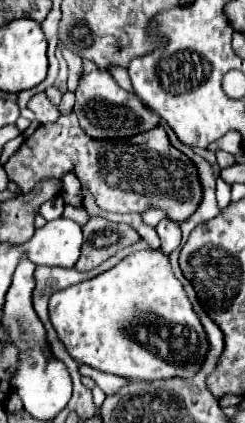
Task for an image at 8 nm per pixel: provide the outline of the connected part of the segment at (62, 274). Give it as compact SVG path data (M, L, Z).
M123 251L120 256L119 254L116 254L105 261L103 267L91 269L91 271L87 271L87 273L79 273L77 269L61 269L61 267L37 267L37 269L35 269L37 287L35 287L35 291L33 291L33 307L35 307L39 319L43 321L45 329L47 329L47 337L49 337L49 341L51 341L53 353L55 353L61 361L65 361L67 347L65 347L63 343L57 341L59 335L55 333L55 329L53 329L53 325L51 325L51 321L49 321L47 305L49 305L51 293L53 293L53 291L59 291L59 289L63 289L63 287L69 287L69 285L73 285L73 283L77 283L77 281L89 279L89 277L95 277L95 275L107 271L121 261L125 256L123 254Z

